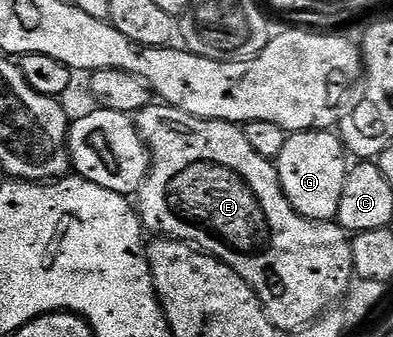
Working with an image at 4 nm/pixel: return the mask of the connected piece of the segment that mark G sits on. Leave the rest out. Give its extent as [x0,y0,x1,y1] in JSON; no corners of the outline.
[275,130,347,223]

